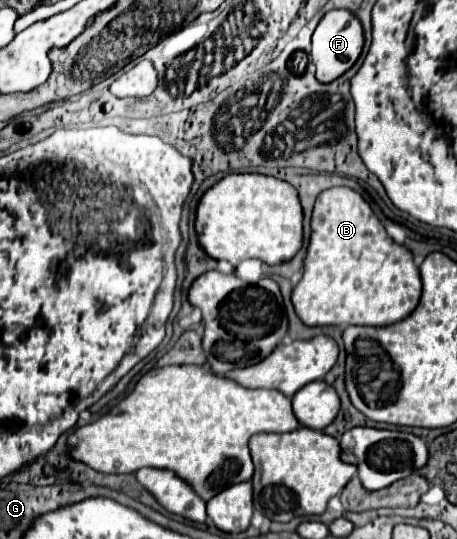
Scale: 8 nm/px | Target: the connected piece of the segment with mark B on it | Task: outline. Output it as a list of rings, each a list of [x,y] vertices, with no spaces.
[[[349,187],[323,191],[313,207],[311,239],[303,259],[303,277],[291,293],[297,317],[309,325],[391,325],[405,319],[419,303],[421,277],[407,247],[397,245],[369,207],[369,203]]]

